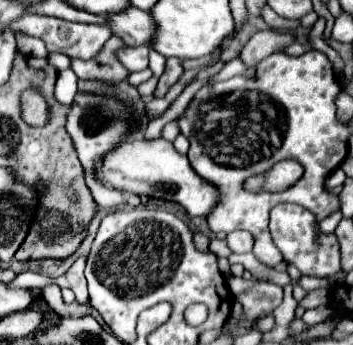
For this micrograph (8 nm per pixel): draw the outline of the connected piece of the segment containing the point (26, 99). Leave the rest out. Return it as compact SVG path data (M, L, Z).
M28 90L22 96L22 116L30 126L44 126L48 120L46 102L36 90Z

